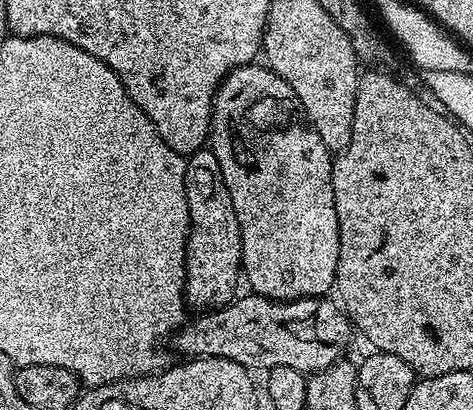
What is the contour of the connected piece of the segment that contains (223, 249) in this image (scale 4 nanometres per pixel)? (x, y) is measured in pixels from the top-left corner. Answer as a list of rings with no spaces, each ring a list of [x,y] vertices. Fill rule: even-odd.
[[[211,148],[199,149],[197,153],[187,158],[184,166],[184,194],[188,208],[188,242],[184,252],[184,299],[196,311],[211,311],[228,304],[237,292],[236,280],[242,277],[242,239],[238,219],[232,210],[230,191],[226,191],[226,183],[222,179],[222,167],[218,167],[218,159]]]

